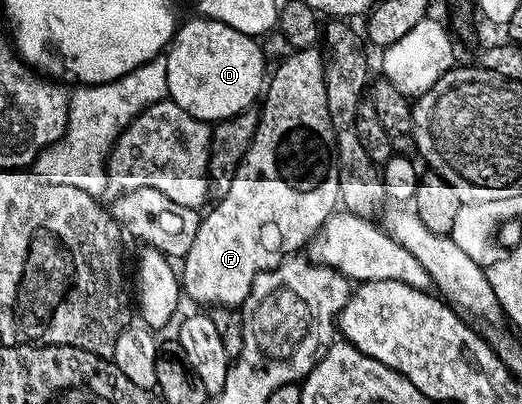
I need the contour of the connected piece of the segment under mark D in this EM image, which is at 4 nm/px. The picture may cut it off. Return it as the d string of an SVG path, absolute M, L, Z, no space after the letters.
M196 16L192 22L184 26L182 23L165 57L170 101L204 124L221 122L243 110L252 109L264 93L268 63L262 45L247 34L211 18Z

